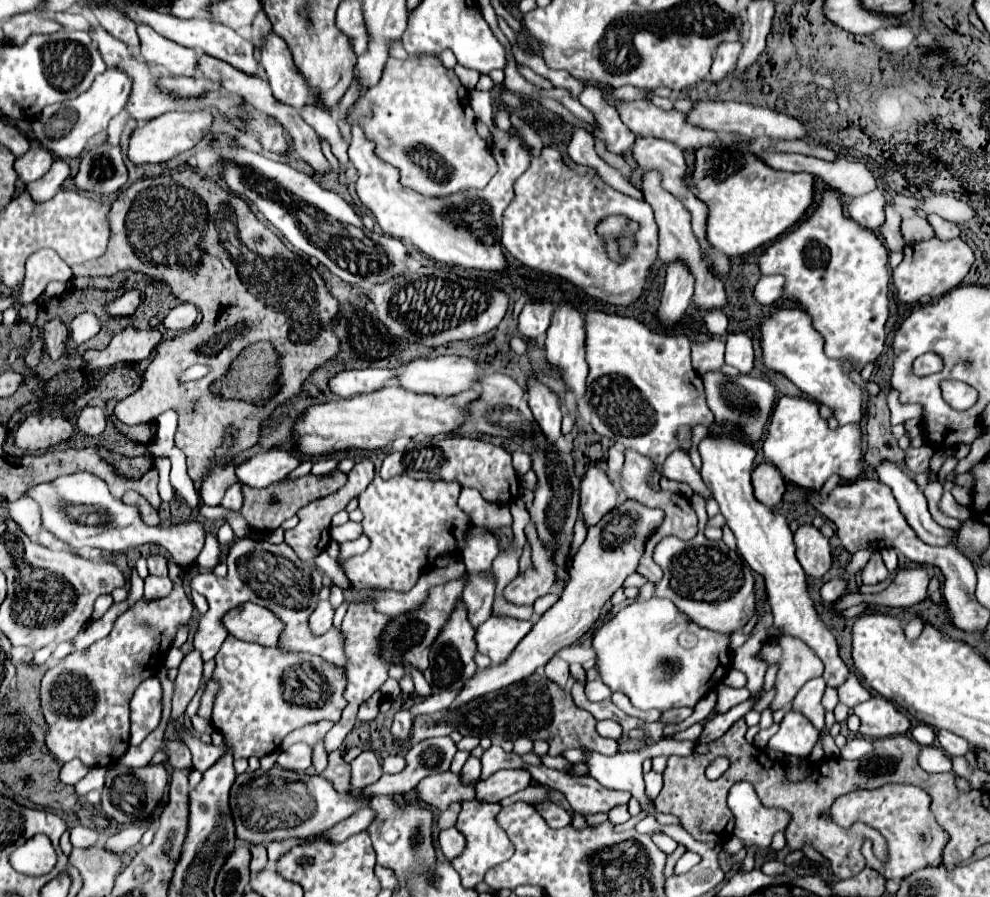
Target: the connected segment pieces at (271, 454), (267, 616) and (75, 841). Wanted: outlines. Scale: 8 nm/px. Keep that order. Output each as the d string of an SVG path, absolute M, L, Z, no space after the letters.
M268 448L250 456L238 466L240 482L246 482L252 488L266 488L278 480L284 480L300 464L298 456L284 448Z
M242 604L224 616L224 626L232 636L244 642L256 642L262 646L278 648L280 632L284 628L282 620L274 616L268 608L256 604Z
M76 826L70 830L70 840L72 846L76 848L86 848L90 844L98 844L100 842L100 834L94 828L86 828L86 826Z

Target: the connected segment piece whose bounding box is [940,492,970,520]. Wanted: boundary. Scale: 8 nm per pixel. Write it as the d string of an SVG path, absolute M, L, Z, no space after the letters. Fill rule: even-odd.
M944 492L942 494L942 500L940 500L940 510L952 518L958 518L958 520L968 520L970 518L970 510L960 506L954 496L950 492Z

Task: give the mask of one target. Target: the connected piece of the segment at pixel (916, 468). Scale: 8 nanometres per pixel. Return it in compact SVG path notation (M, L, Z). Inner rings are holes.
M927 444L920 446L920 448L908 448L906 450L906 466L912 472L924 472L924 474L928 474L930 472L929 461L933 454L933 449Z

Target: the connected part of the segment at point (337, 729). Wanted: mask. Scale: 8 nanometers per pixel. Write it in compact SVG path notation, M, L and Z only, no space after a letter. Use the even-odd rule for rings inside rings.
M362 598L362 600L354 600L344 616L342 622L342 632L346 636L346 656L348 656L348 664L346 664L346 672L348 672L348 686L346 686L346 700L348 706L342 712L342 718L334 724L334 728L326 734L324 744L326 744L326 752L334 752L342 746L344 738L348 736L348 732L354 728L356 722L356 712L358 706L368 700L388 678L388 664L382 656L382 634L386 630L386 626L390 624L390 616L378 612L372 606L372 600Z

